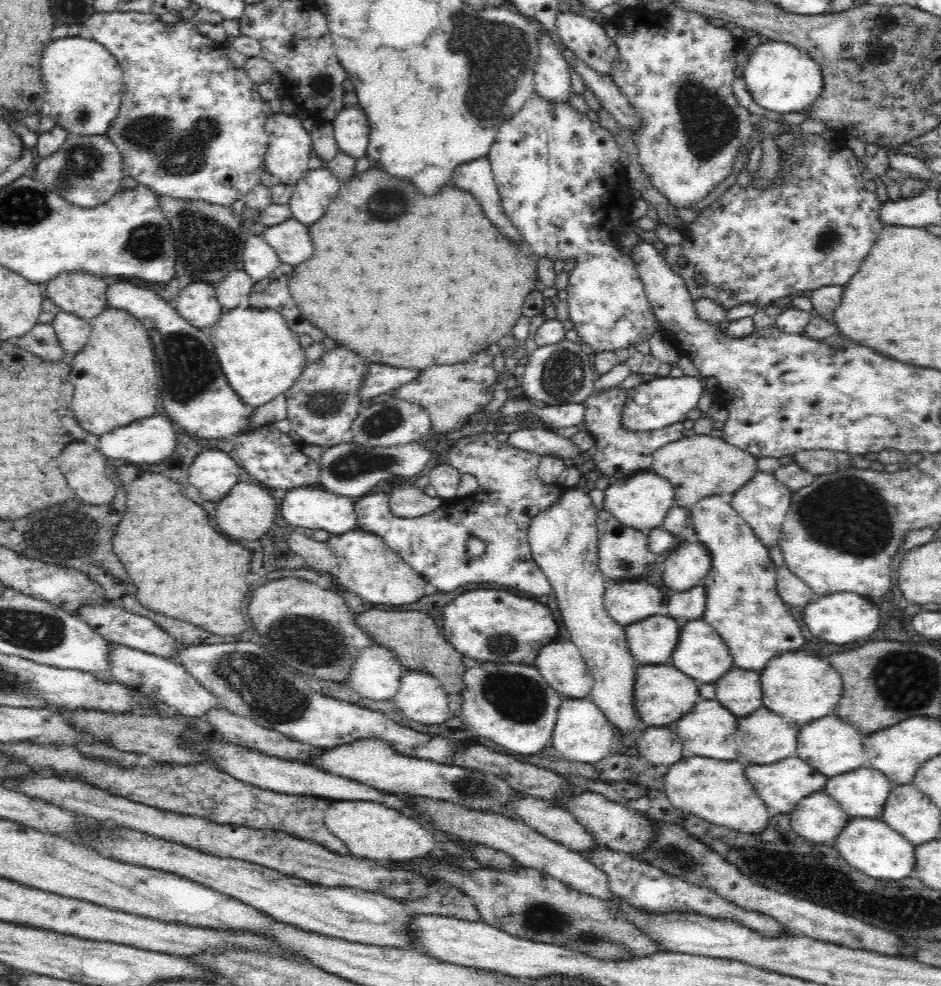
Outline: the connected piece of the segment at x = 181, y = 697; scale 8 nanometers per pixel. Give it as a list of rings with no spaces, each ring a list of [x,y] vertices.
[[[110,645],[106,655],[108,655],[109,673],[114,681],[140,690],[144,695],[168,705],[170,710],[185,717],[204,717],[212,706],[220,707],[218,699],[200,686],[198,681],[188,675],[184,667],[174,659],[148,654],[122,645]]]

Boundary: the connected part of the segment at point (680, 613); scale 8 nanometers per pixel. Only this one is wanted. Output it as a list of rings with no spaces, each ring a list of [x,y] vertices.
[[[702,585],[681,593],[674,593],[666,602],[666,615],[674,620],[680,618],[684,622],[698,620],[702,618],[705,611],[705,598],[706,591]]]

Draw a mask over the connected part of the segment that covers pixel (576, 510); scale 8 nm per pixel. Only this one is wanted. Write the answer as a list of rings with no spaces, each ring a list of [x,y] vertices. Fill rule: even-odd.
[[[567,488],[562,498],[554,501],[545,512],[536,516],[530,524],[527,539],[528,547],[540,571],[546,576],[550,583],[552,594],[556,596],[556,606],[558,606],[562,620],[564,621],[566,632],[570,635],[567,639],[572,642],[580,651],[580,656],[584,659],[586,668],[593,678],[593,687],[590,699],[606,715],[606,718],[616,728],[618,737],[626,732],[630,732],[638,722],[640,717],[632,706],[632,686],[634,686],[634,670],[636,662],[630,655],[625,640],[624,626],[620,626],[609,614],[604,606],[604,575],[599,570],[598,537],[597,537],[597,517],[599,511],[593,506],[588,495],[582,490]]]

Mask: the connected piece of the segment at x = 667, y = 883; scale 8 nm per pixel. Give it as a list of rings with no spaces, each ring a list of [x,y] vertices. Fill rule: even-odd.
[[[597,845],[596,848],[586,848],[586,850],[578,853],[584,859],[594,863],[594,866],[602,869],[602,872],[606,874],[608,889],[610,889],[613,896],[625,898],[628,902],[631,902],[632,906],[644,912],[660,914],[660,912],[666,913],[672,912],[672,910],[681,910],[682,912],[699,912],[710,918],[731,918],[732,920],[737,920],[742,926],[751,928],[764,936],[778,936],[778,934],[784,934],[784,932],[788,931],[772,917],[767,917],[756,911],[746,911],[720,898],[718,895],[714,895],[714,892],[706,889],[706,887],[690,885],[624,852]]]

